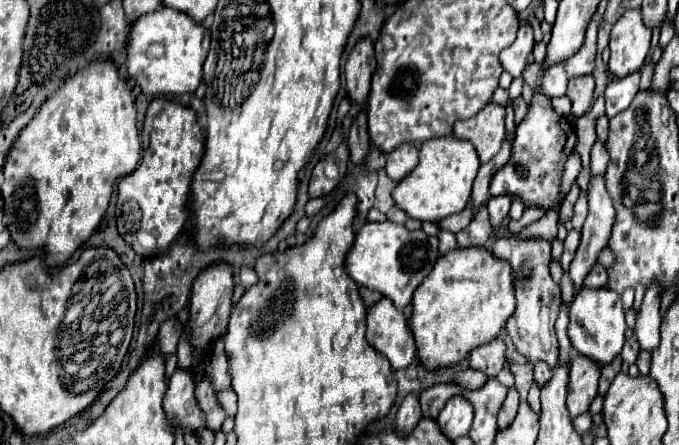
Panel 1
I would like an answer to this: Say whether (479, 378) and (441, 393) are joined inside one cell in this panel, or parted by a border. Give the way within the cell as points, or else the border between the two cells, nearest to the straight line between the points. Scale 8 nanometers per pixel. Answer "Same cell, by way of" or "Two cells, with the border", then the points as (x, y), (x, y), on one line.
Two cells, with the border (452, 383), (454, 383), (454, 385), (457, 385), (458, 387), (461, 387), (462, 389), (467, 390)

